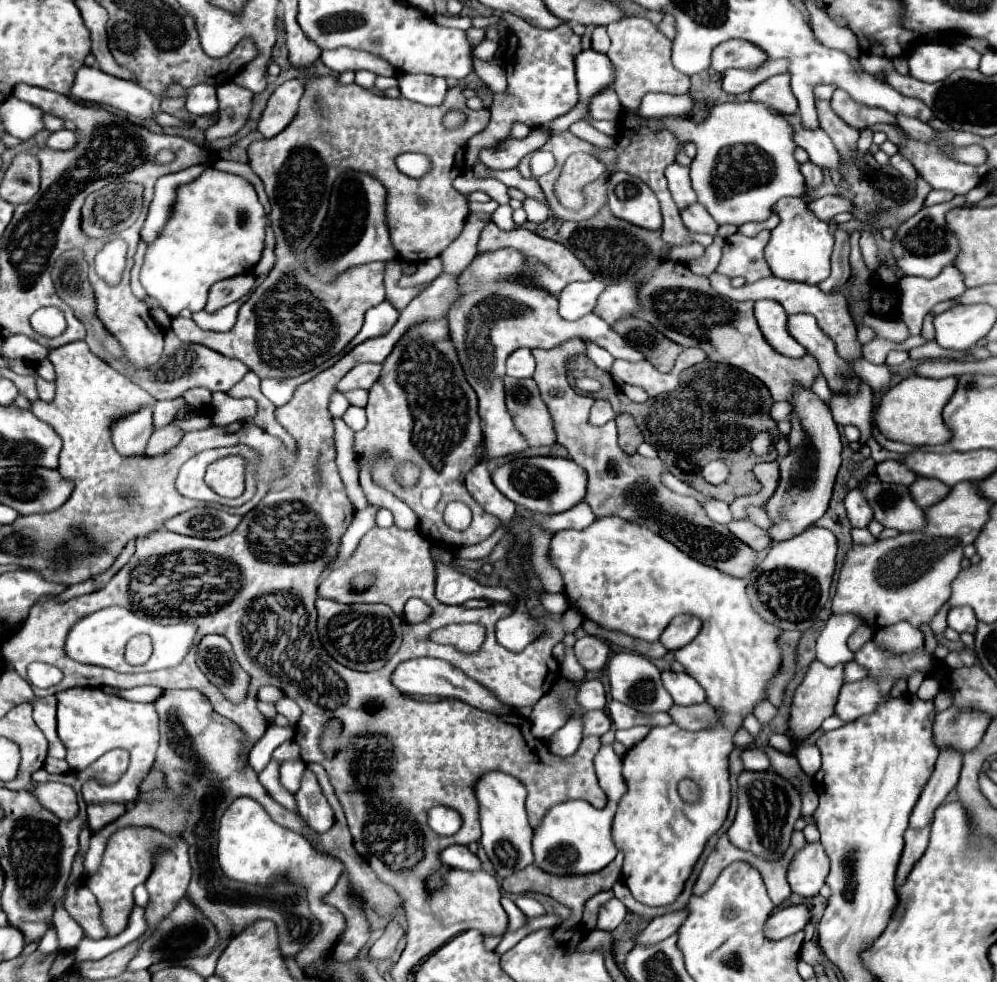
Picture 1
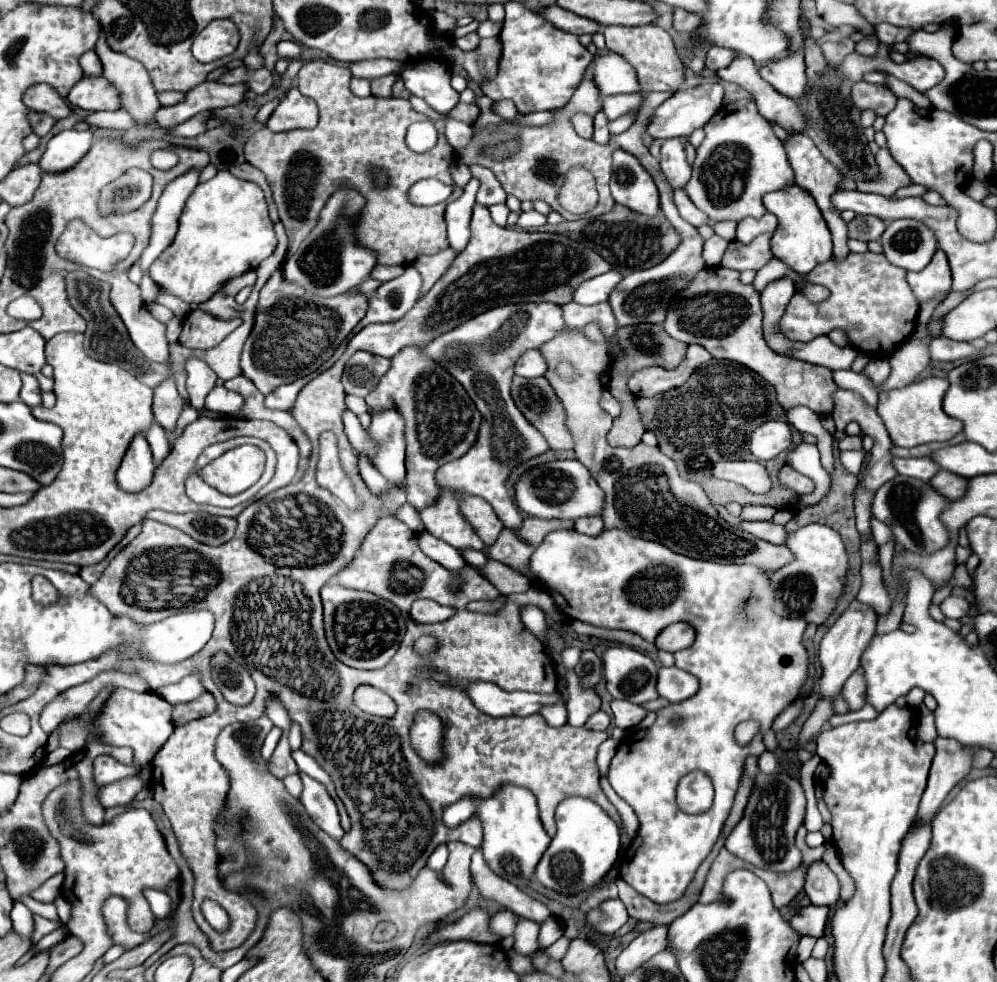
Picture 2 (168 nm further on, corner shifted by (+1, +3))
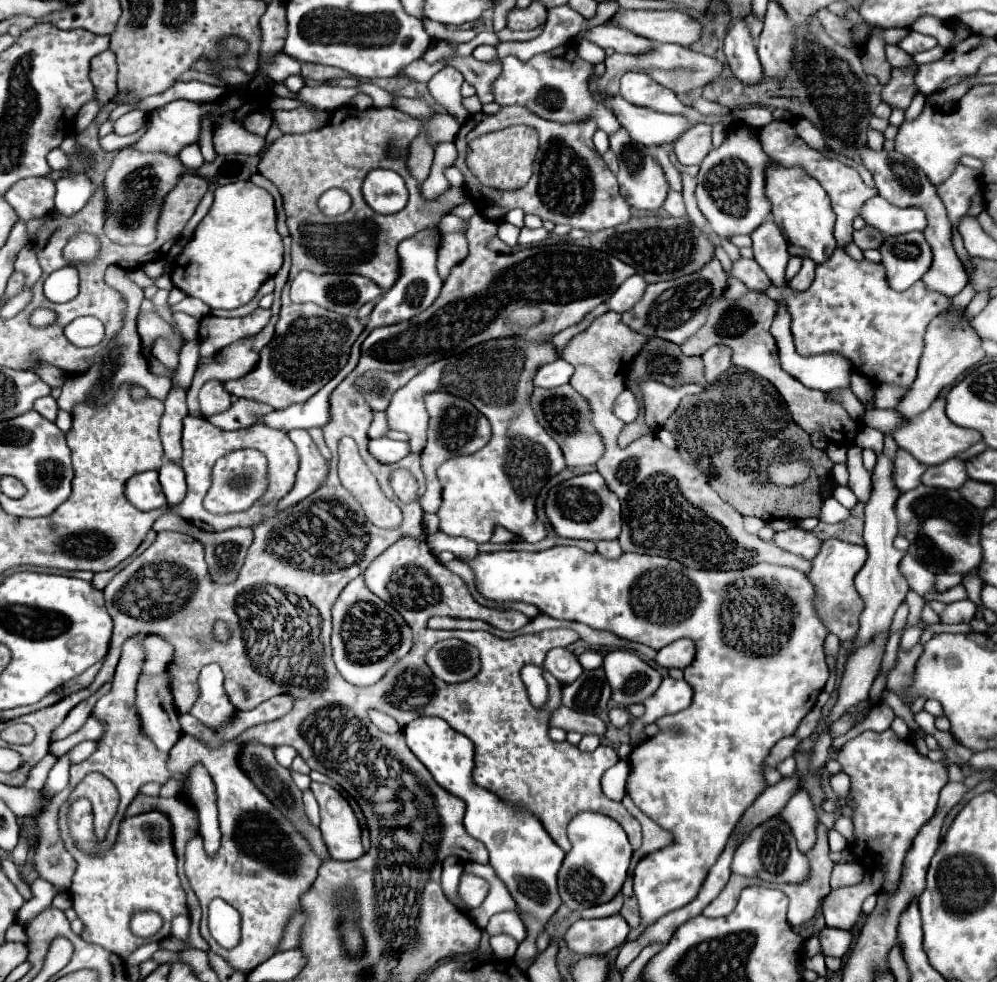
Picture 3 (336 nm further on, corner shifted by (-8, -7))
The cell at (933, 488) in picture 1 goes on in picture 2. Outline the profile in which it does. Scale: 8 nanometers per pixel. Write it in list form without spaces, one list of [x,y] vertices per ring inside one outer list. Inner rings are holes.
[[[941,469],[929,483],[933,483],[933,487],[951,501],[957,501],[961,495],[965,495],[967,489],[965,477],[957,477],[955,473],[947,473],[945,469]]]

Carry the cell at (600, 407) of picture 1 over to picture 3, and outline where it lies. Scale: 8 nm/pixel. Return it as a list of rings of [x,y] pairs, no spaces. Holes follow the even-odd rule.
[[[624,389],[614,401],[614,415],[624,423],[632,423],[638,417],[638,399],[632,391]]]

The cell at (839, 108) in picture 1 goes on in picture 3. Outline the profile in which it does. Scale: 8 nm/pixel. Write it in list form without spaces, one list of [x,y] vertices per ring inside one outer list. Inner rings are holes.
[[[906,67],[906,69],[894,69],[892,71],[892,79],[886,87],[882,87],[882,93],[880,93],[880,99],[890,105],[890,107],[898,107],[902,111],[908,109],[914,93],[916,93],[916,87],[914,83],[910,83],[910,75],[914,75],[914,67]]]

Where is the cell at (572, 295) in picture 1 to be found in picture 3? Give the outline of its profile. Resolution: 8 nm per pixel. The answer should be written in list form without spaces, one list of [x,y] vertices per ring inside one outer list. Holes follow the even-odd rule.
[[[640,275],[628,277],[612,295],[606,299],[606,307],[616,313],[624,313],[642,297],[642,291],[646,289],[646,281]]]

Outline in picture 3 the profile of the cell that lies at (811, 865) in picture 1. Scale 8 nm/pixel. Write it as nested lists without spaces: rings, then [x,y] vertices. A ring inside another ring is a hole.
[[[868,871],[862,883],[852,887],[832,889],[822,901],[822,913],[826,917],[826,925],[850,931],[858,923],[858,917],[862,913],[862,901],[868,895],[878,893],[880,885],[882,885],[882,873]]]

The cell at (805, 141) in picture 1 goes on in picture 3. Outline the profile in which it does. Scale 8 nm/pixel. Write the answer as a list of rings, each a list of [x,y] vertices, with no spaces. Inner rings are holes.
[[[740,19],[724,39],[724,55],[734,73],[734,77],[744,85],[762,83],[762,65],[756,53],[754,39],[746,31],[744,21]]]

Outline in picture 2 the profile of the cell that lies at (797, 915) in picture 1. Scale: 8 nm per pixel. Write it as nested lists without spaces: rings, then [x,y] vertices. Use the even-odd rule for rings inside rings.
[[[803,907],[793,919],[791,927],[797,929],[801,935],[811,935],[811,937],[823,937],[825,925],[829,919],[829,909],[827,907]]]

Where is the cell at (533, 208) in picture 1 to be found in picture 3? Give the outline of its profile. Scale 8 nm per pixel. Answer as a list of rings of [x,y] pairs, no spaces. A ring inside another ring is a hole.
[[[540,227],[540,229],[522,229],[520,231],[520,247],[530,247],[530,245],[536,245],[536,243],[540,243],[540,241],[544,241],[546,237],[548,237],[550,233],[544,229],[544,227]]]

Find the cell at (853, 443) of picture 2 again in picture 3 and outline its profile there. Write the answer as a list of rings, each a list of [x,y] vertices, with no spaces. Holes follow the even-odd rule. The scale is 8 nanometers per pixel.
[[[826,539],[822,541],[822,547],[818,555],[812,559],[812,569],[808,573],[810,583],[814,585],[814,609],[824,623],[824,627],[834,633],[840,641],[854,639],[854,631],[858,631],[858,617],[864,609],[864,603],[854,589],[854,577],[862,569],[862,565],[868,559],[868,551],[865,546],[852,545],[838,539]]]

